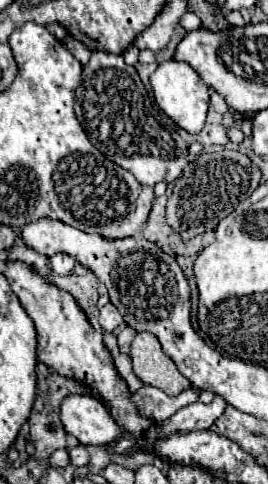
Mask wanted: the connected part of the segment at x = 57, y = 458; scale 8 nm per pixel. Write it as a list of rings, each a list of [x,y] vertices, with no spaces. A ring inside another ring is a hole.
[[[61,448],[61,450],[55,450],[51,456],[49,456],[49,464],[53,466],[53,468],[63,468],[63,466],[67,466],[71,460],[69,460],[69,452],[65,450],[65,448]]]

